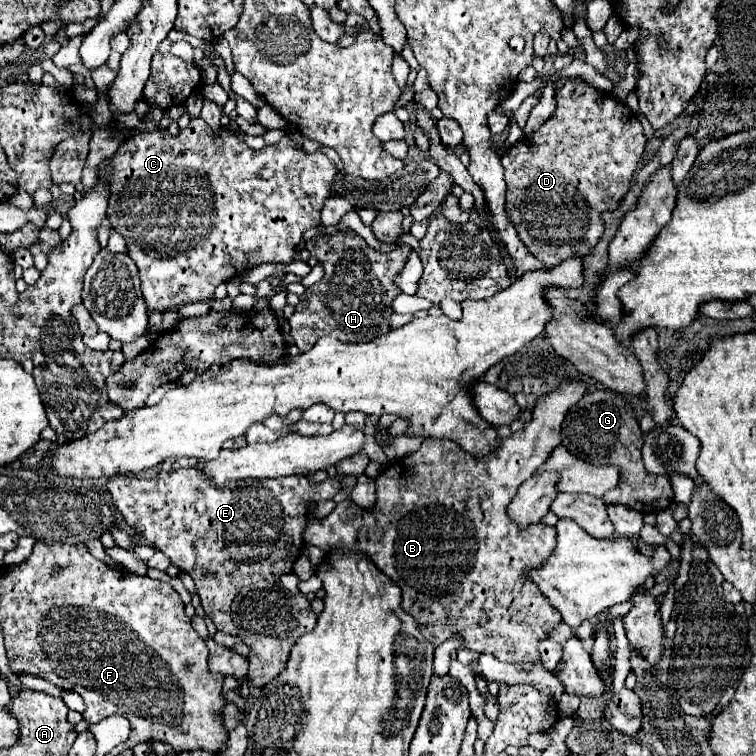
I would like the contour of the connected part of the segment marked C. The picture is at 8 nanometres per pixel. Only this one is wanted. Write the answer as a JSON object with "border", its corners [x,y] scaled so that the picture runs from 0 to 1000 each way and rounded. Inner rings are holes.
{"border":[[[259,153],[259,156],[254,156],[254,159],[251,159],[251,167],[249,167],[249,169],[243,169],[243,172],[238,172],[238,175],[235,175],[235,177],[233,177],[233,180],[228,180],[228,177],[225,177],[225,175],[222,175],[222,172],[217,172],[217,169],[206,169],[206,172],[201,172],[201,175],[190,175],[190,172],[180,172],[180,175],[177,175],[177,177],[175,177],[175,180],[172,180],[172,183],[167,183],[167,188],[161,188],[161,193],[159,193],[159,196],[156,196],[156,198],[153,198],[153,204],[151,204],[151,206],[146,206],[146,209],[138,209],[138,212],[135,212],[135,214],[132,214],[132,220],[130,220],[130,233],[135,233],[135,238],[138,238],[138,241],[140,241],[140,246],[143,246],[143,251],[146,251],[146,259],[143,259],[143,278],[140,278],[140,286],[143,286],[143,291],[146,291],[146,296],[148,296],[148,302],[151,302],[151,304],[153,304],[153,307],[159,307],[159,310],[161,310],[161,312],[164,312],[164,315],[167,315],[167,336],[169,336],[169,339],[172,339],[172,341],[175,341],[175,344],[177,344],[177,347],[180,347],[180,352],[183,352],[183,365],[185,365],[185,373],[188,373],[188,392],[190,392],[190,399],[193,399],[193,407],[196,407],[196,410],[225,410],[225,407],[233,407],[233,405],[243,405],[243,402],[251,402],[251,399],[265,399],[265,397],[270,397],[270,399],[278,399],[278,397],[280,397],[280,392],[283,392],[283,384],[286,384],[286,378],[288,378],[288,376],[294,376],[294,373],[302,373],[302,370],[307,370],[307,368],[312,368],[312,365],[317,365],[317,362],[323,362],[323,360],[328,360],[328,357],[333,357],[333,354],[339,354],[339,352],[344,352],[344,349],[349,349],[349,347],[370,347],[370,349],[381,349],[381,347],[386,347],[386,344],[389,344],[389,339],[392,339],[392,333],[394,333],[394,323],[397,323],[397,320],[399,320],[399,312],[402,312],[402,307],[405,307],[405,304],[410,304],[410,302],[423,302],[423,296],[426,296],[426,291],[423,291],[423,280],[426,280],[426,272],[429,272],[429,267],[431,267],[431,265],[434,265],[434,262],[437,262],[437,257],[439,257],[439,241],[442,241],[442,233],[444,233],[444,228],[447,228],[447,222],[444,222],[444,217],[442,217],[442,214],[439,214],[439,212],[437,212],[437,209],[434,209],[434,206],[431,206],[431,204],[429,204],[429,201],[423,201],[423,198],[418,198],[418,201],[413,201],[413,204],[407,204],[407,201],[405,201],[405,198],[402,198],[402,196],[397,196],[397,193],[394,193],[394,190],[392,190],[392,188],[389,188],[389,185],[386,185],[386,183],[384,183],[384,180],[376,180],[376,183],[373,183],[373,185],[370,185],[370,190],[365,190],[365,193],[352,193],[352,196],[347,196],[347,198],[333,198],[333,196],[328,196],[328,193],[325,193],[325,190],[323,190],[323,188],[320,188],[320,185],[317,185],[317,183],[315,183],[315,180],[312,180],[312,177],[310,177],[310,172],[307,172],[307,169],[296,169],[296,167],[291,167],[291,172],[288,172],[288,175],[283,175],[283,172],[280,172],[280,169],[278,169],[278,167],[275,167],[275,164],[272,164],[272,161],[270,161],[270,159],[267,159],[267,156],[265,156],[265,153]],[[143,214],[146,214],[146,217],[148,217],[148,228],[146,228],[146,230],[138,230],[138,233],[135,233],[135,230],[132,230],[132,228],[135,228],[135,222],[138,222],[138,220],[140,220],[140,217],[143,217]]]}

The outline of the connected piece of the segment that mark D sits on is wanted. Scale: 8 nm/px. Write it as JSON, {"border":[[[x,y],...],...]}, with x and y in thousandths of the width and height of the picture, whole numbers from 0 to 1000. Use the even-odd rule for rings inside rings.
{"border":[[[759,103],[759,106],[751,106],[743,116],[738,116],[735,122],[735,148],[730,156],[725,156],[712,175],[706,175],[704,180],[693,180],[685,190],[680,190],[667,206],[664,206],[664,220],[667,220],[667,235],[669,235],[669,283],[675,288],[675,294],[680,296],[680,302],[685,304],[685,312],[688,317],[696,323],[696,328],[701,331],[701,336],[706,341],[712,341],[720,352],[733,352],[738,349],[741,344],[749,344],[749,341],[757,341],[757,339],[775,339],[783,333],[783,328],[791,323],[794,312],[799,310],[799,288],[796,283],[799,280],[812,280],[817,278],[820,272],[820,265],[825,262],[825,257],[833,251],[833,243],[836,243],[836,233],[839,233],[839,225],[844,220],[844,214],[849,212],[849,204],[852,204],[852,196],[854,196],[854,183],[849,177],[849,167],[847,167],[847,159],[844,153],[823,135],[817,135],[810,124],[804,122],[796,122],[796,119],[788,119],[783,116],[780,111],[775,111],[770,103]]]}

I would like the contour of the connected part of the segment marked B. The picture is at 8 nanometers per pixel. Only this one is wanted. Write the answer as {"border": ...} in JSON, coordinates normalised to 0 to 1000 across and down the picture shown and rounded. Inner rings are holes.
{"border":[[[762,500],[743,503],[733,519],[709,529],[704,556],[693,561],[693,569],[680,571],[672,579],[659,579],[659,590],[638,606],[616,598],[601,582],[566,579],[553,598],[521,611],[497,632],[497,667],[492,675],[481,675],[466,661],[455,661],[444,667],[437,683],[407,688],[402,717],[415,720],[429,730],[437,725],[466,725],[487,733],[495,746],[529,775],[532,807],[553,823],[556,836],[571,852],[585,852],[601,836],[608,836],[622,860],[653,865],[664,876],[698,881],[701,873],[714,868],[712,849],[722,844],[722,833],[743,820],[741,810],[725,799],[712,772],[698,765],[704,754],[730,735],[735,725],[735,701],[720,690],[701,696],[701,701],[685,701],[669,683],[669,669],[683,656],[685,643],[704,632],[722,603],[741,587],[741,563],[751,542],[775,519],[775,505]]]}

